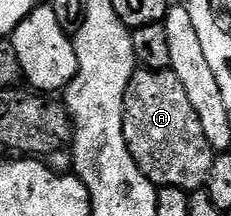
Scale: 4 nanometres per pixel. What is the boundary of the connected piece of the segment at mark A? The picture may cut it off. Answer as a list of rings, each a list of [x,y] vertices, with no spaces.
[[[135,69],[132,80],[128,80],[128,88],[124,92],[124,140],[128,144],[128,152],[132,160],[144,172],[144,176],[154,186],[180,188],[187,192],[201,190],[208,180],[208,172],[212,172],[215,151],[208,144],[208,136],[204,136],[204,127],[200,125],[200,116],[196,116],[196,108],[192,108],[192,100],[188,100],[188,92],[184,92],[184,84],[176,80],[174,71]]]

